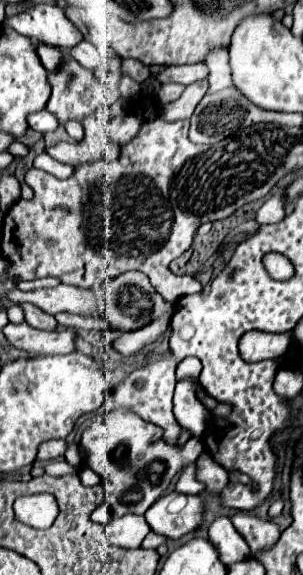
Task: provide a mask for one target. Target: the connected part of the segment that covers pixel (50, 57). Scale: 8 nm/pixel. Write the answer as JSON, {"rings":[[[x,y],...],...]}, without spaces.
{"rings":[[[38,44],[38,56],[48,72],[56,72],[56,64],[60,64],[60,60],[64,60],[64,56],[60,56],[58,48],[50,48],[46,44]]]}

